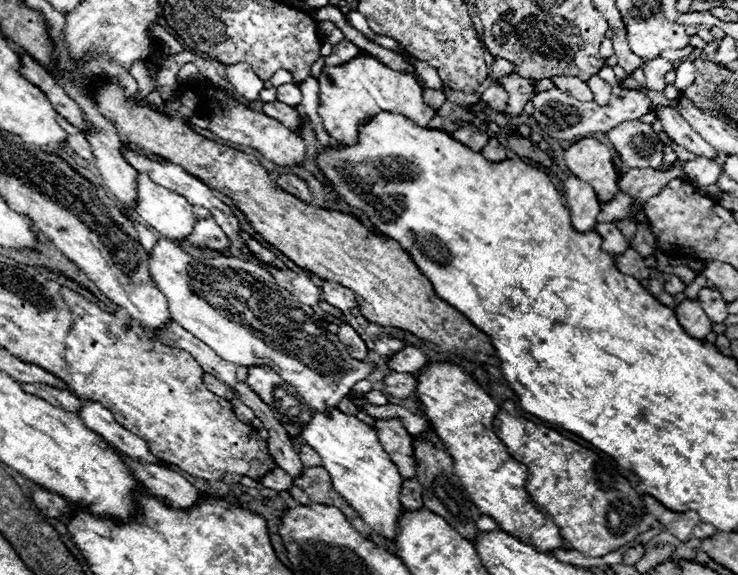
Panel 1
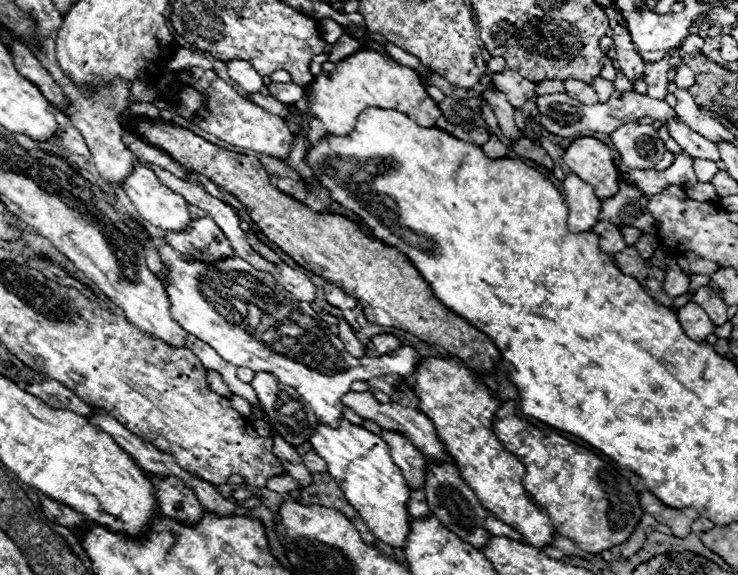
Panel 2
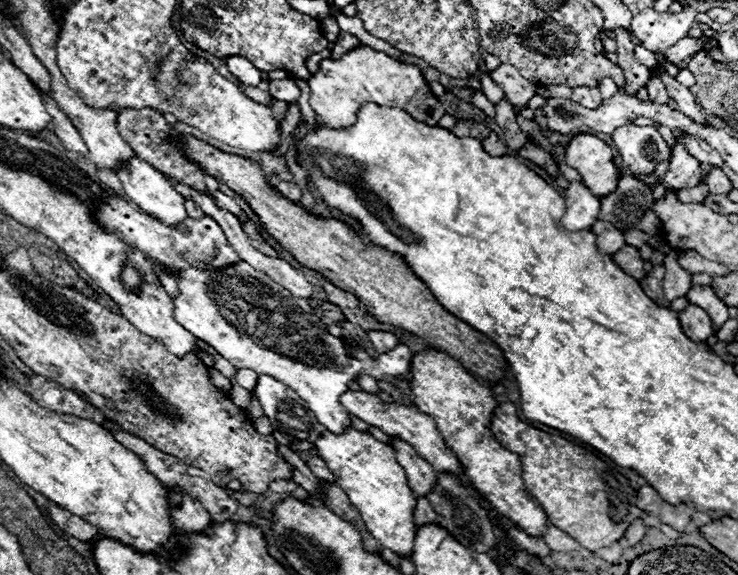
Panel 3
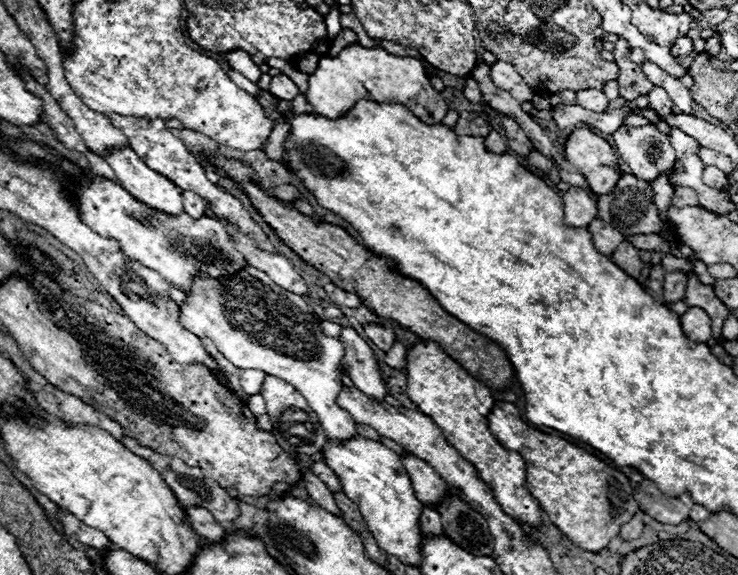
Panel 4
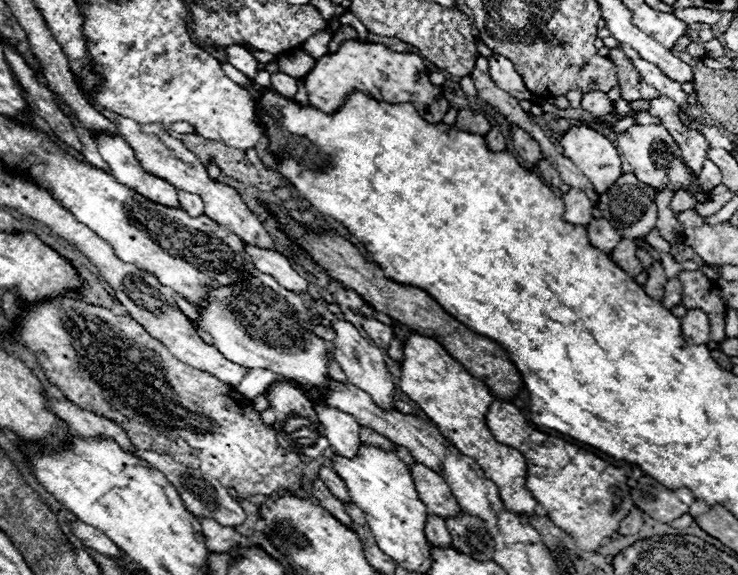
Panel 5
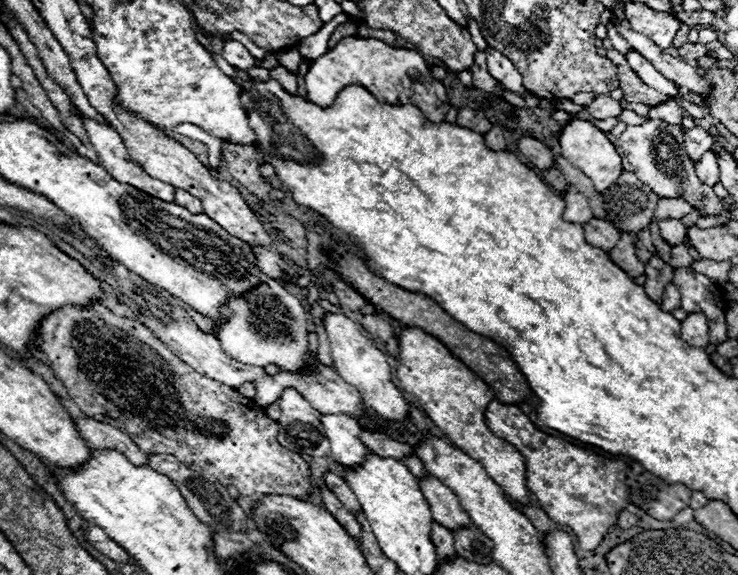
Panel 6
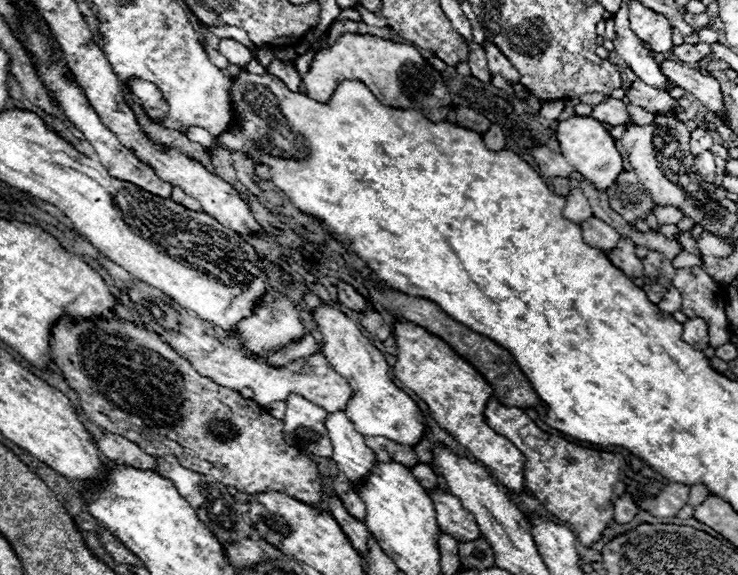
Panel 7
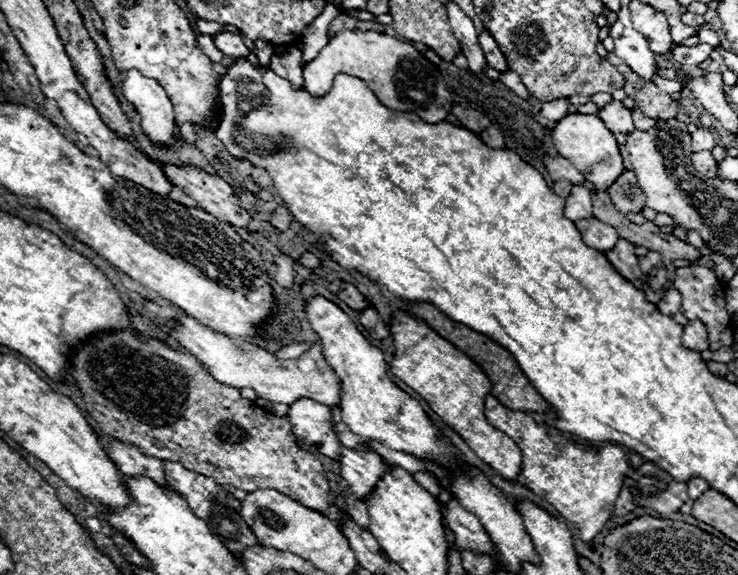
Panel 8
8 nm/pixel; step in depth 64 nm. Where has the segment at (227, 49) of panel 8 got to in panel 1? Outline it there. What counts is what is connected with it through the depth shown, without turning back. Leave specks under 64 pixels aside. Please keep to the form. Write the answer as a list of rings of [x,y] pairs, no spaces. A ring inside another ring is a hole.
[[[244,62],[230,64],[230,66],[226,66],[226,74],[238,94],[242,94],[250,102],[258,100],[258,94],[264,88],[264,84],[248,64],[244,64]]]

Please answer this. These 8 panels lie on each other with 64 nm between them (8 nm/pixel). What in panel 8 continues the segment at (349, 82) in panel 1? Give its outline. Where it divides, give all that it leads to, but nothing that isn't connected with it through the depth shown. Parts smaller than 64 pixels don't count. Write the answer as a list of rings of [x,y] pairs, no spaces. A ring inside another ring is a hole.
[[[342,30],[332,36],[320,54],[304,66],[304,88],[312,96],[324,96],[336,74],[350,74],[364,80],[376,98],[398,112],[414,112],[426,122],[442,122],[452,108],[452,98],[446,82],[438,70],[422,52],[414,46],[400,42],[394,36],[372,30]]]

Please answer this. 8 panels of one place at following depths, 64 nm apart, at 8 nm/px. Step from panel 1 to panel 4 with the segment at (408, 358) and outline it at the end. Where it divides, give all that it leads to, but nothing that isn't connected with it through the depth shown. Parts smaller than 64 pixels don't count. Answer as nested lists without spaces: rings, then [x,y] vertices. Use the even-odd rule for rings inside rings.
[[[248,266],[226,280],[196,278],[188,302],[180,308],[180,320],[190,332],[200,338],[210,338],[218,352],[234,366],[262,370],[294,384],[316,412],[328,440],[344,442],[356,436],[354,418],[336,404],[336,396],[342,388],[342,342],[320,332],[320,322],[302,296],[280,288],[270,276]],[[394,342],[394,346],[390,348],[390,354],[386,354],[386,364],[390,368],[404,370],[404,366],[406,366],[406,346],[400,344],[400,342]]]

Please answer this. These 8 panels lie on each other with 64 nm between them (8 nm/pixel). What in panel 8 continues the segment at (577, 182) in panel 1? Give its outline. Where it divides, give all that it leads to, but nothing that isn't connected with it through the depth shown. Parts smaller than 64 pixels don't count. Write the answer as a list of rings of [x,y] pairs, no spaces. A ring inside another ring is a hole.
[[[574,186],[566,198],[564,216],[572,222],[582,218],[592,218],[592,192],[584,186]]]

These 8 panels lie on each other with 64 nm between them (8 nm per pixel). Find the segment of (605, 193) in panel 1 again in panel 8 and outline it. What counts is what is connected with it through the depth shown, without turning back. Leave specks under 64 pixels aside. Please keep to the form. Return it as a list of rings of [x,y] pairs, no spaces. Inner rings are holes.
[[[566,114],[562,120],[556,122],[552,140],[558,154],[570,160],[598,190],[608,190],[610,184],[614,184],[616,178],[624,172],[618,142],[596,114]]]

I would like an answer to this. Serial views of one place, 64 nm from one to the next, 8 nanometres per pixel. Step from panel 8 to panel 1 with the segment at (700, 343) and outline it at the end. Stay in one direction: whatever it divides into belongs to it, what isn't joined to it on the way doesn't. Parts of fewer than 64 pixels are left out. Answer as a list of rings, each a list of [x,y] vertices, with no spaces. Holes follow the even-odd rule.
[[[684,300],[674,308],[680,326],[690,334],[692,338],[706,338],[708,332],[712,332],[712,322],[698,304],[698,300]]]

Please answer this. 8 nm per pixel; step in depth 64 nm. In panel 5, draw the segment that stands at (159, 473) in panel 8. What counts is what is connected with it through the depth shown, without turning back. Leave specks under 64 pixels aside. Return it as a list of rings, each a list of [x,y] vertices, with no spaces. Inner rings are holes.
[[[50,398],[50,408],[54,410],[54,414],[58,414],[62,420],[66,420],[66,424],[70,426],[70,430],[74,434],[78,434],[82,438],[102,438],[104,436],[104,438],[114,440],[124,452],[134,454],[132,452],[134,444],[130,442],[130,438],[118,424],[114,424],[102,416],[96,416],[92,412],[86,412],[86,410],[78,408],[76,404],[72,404],[70,400],[58,402],[58,400]]]

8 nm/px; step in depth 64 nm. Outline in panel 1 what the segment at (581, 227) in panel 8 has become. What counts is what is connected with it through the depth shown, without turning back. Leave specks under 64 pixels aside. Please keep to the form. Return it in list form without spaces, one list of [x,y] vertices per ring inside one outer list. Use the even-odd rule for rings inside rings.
[[[612,222],[596,224],[594,230],[602,236],[602,250],[604,252],[618,256],[618,252],[626,252],[626,248],[630,248],[630,242],[622,236],[622,232]]]

